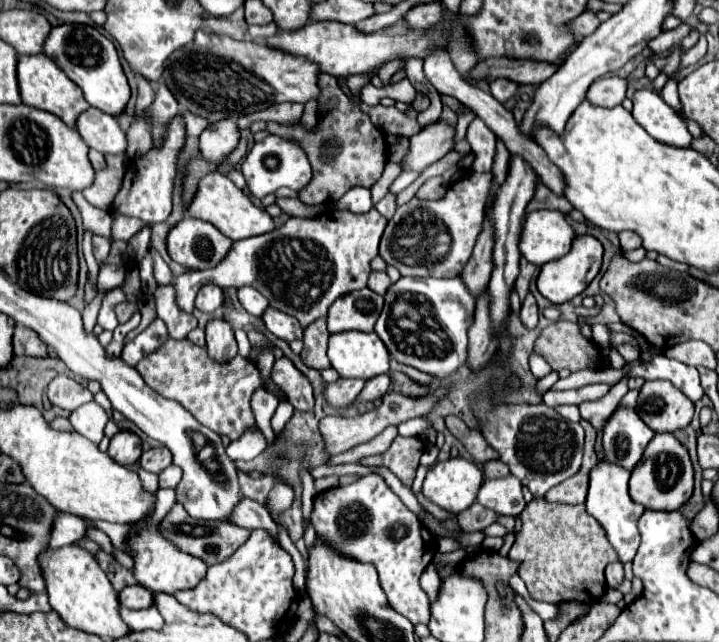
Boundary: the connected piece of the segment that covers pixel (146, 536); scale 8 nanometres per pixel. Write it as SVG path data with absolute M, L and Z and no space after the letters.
M158 525L142 531L140 535L130 537L130 547L134 551L134 577L138 579L140 585L152 589L154 593L176 593L180 589L192 589L196 587L204 575L208 565L202 559L196 559L192 555L184 555L172 543L168 543L160 531Z

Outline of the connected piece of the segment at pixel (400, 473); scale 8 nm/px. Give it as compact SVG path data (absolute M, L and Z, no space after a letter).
M398 435L386 453L364 457L364 459L360 459L360 463L362 465L384 465L404 485L410 487L424 449L426 449L426 443L420 437L400 437Z

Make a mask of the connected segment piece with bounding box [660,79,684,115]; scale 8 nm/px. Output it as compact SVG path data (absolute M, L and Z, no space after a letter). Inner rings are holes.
M668 79L668 83L664 85L664 89L662 89L662 99L670 105L670 107L674 107L676 111L678 111L678 115L684 115L682 113L682 107L680 107L680 99L678 99L678 91L676 91L676 81L672 81L672 79Z

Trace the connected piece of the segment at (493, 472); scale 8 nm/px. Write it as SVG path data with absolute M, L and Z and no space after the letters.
M496 461L496 463L486 463L484 465L484 473L486 473L486 479L498 479L498 477L510 475L510 469L508 469L506 463Z

